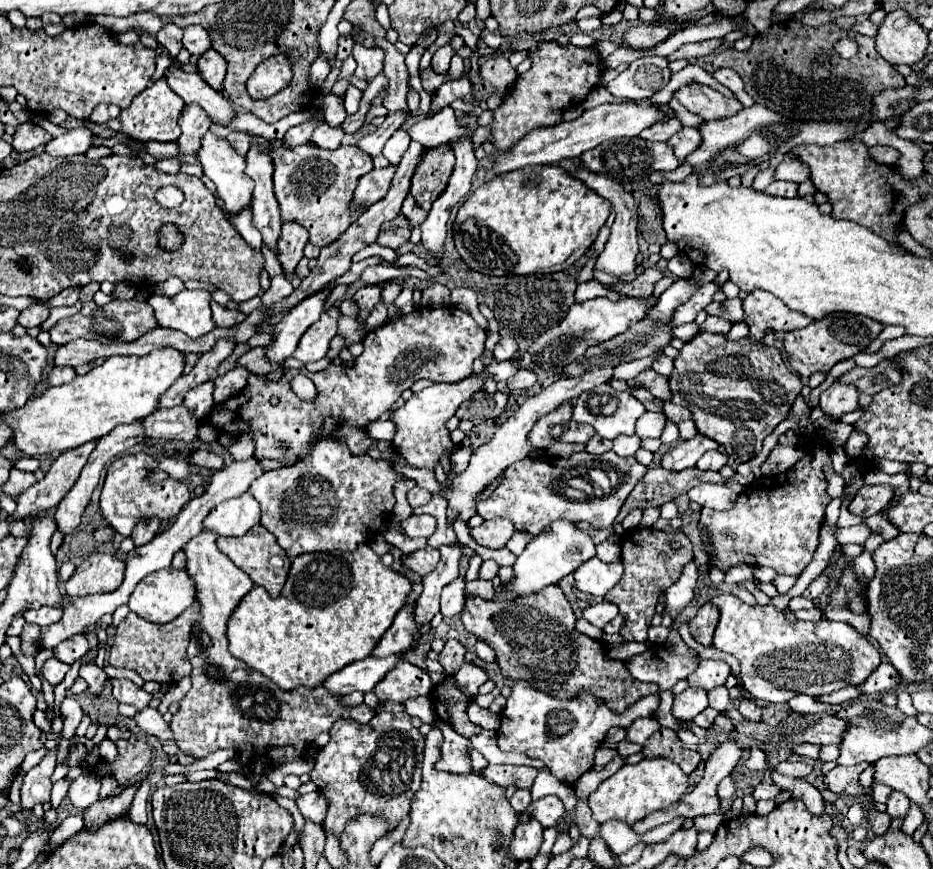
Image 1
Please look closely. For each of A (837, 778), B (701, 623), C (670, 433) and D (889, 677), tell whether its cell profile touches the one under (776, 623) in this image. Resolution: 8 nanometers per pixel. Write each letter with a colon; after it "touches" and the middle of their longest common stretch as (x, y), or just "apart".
A: apart
B: touches (717, 622)
C: apart
D: touches (871, 674)

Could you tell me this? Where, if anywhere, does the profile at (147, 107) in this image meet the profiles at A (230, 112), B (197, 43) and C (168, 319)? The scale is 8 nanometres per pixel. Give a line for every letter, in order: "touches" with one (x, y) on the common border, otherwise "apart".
A: touches (174, 91)
B: apart
C: apart

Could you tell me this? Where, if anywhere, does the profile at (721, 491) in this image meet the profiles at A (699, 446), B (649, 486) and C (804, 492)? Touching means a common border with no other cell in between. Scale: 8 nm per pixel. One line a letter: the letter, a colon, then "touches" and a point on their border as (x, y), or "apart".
A: apart
B: touches (705, 482)
C: touches (721, 509)

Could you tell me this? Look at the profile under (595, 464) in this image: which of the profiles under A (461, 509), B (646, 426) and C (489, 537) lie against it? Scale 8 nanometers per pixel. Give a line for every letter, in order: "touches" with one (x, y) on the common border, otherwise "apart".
A: touches (512, 463)
B: apart
C: touches (504, 517)

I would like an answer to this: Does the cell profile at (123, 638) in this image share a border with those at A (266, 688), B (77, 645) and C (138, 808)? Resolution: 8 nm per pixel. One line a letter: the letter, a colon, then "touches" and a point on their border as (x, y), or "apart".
A: touches (191, 634)
B: apart
C: apart

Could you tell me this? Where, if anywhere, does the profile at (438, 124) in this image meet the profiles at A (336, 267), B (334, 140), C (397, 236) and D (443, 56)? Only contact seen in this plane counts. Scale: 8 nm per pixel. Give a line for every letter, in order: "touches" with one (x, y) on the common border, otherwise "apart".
A: touches (419, 143)
B: apart
C: apart
D: apart

